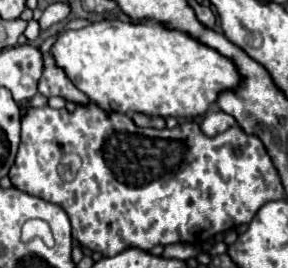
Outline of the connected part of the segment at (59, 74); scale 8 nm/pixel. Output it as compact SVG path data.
M42 52L42 60L44 60L44 72L42 78L38 82L38 90L44 96L62 96L66 100L72 100L76 104L88 104L88 98L84 92L80 92L72 80L66 76L66 72L56 64L54 56L50 52Z

